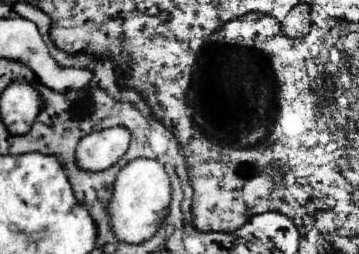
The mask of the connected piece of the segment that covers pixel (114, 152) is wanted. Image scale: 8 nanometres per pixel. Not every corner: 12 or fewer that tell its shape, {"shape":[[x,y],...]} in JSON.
{"shape":[[126,127],[90,133],[76,147],[82,171],[104,171],[130,145]]}

